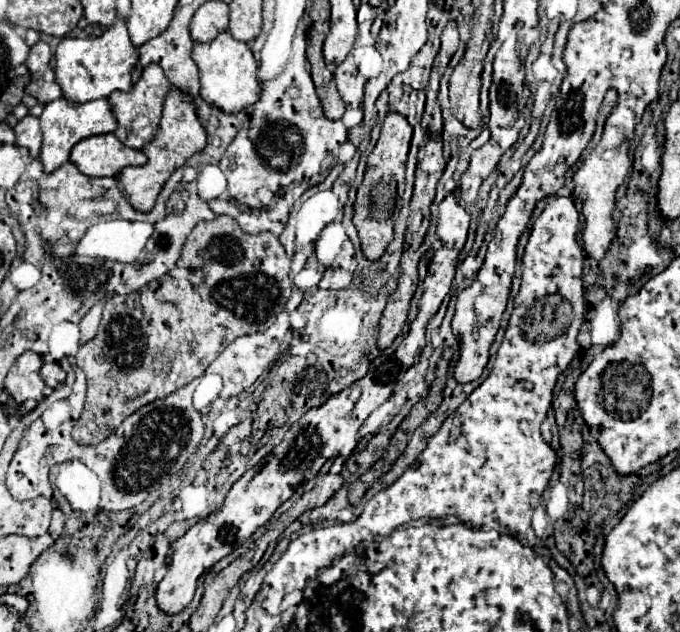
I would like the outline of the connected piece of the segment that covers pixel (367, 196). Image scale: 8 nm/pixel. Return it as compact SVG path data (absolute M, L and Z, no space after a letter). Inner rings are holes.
M388 113L384 123L382 123L382 133L380 139L374 147L374 151L368 157L368 167L362 185L358 187L358 197L354 203L354 225L358 229L360 241L362 241L362 251L370 261L376 261L384 255L386 247L394 239L392 235L392 225L394 225L394 207L396 207L396 189L398 189L398 179L404 177L404 167L408 159L408 149L410 149L410 139L412 139L412 127L406 121L404 115L400 113Z

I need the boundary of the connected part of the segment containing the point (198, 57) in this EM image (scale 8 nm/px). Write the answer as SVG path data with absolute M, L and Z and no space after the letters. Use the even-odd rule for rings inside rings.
M228 31L220 33L212 43L196 43L192 49L192 61L198 67L200 97L208 105L224 113L240 113L258 101L260 81L254 55L246 43L236 41Z

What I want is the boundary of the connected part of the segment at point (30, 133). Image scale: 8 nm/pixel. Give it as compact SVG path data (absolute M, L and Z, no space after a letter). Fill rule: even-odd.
M26 115L24 119L18 121L14 127L16 133L16 145L28 149L28 153L36 159L40 157L40 145L42 145L42 135L40 135L40 125L38 119L32 115Z

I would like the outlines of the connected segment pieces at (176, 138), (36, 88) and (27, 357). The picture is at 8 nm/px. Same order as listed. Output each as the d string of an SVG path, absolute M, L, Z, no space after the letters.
M170 89L168 95L166 95L166 101L164 101L162 121L160 121L158 133L144 147L148 163L138 167L128 166L122 169L120 175L118 175L118 187L136 211L150 213L154 203L156 203L156 197L158 197L160 189L170 179L174 169L182 167L186 159L190 159L194 153L202 151L204 147L206 147L206 131L198 123L198 117L194 113L194 105L188 101L188 97L182 91Z
M38 41L30 49L28 59L24 61L24 65L30 71L30 83L26 85L26 93L36 97L38 103L42 103L42 105L48 105L54 99L62 97L62 91L54 81L54 71L50 67L50 57L52 57L52 51L50 51L48 43Z
M32 351L20 355L18 361L12 365L12 369L6 375L4 389L16 403L24 403L26 399L36 399L36 401L44 399L46 385L40 379L40 367L42 367L42 357Z

